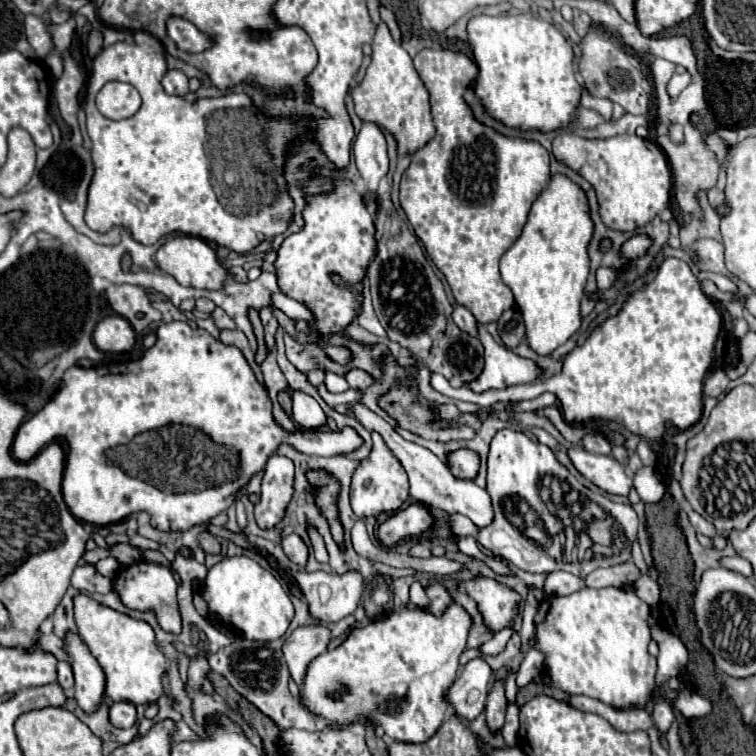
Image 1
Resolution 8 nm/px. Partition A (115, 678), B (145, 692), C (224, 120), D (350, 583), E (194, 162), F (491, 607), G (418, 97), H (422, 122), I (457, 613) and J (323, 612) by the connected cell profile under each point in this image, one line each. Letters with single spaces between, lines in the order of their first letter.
A B
C E
D J
F
G H
I

